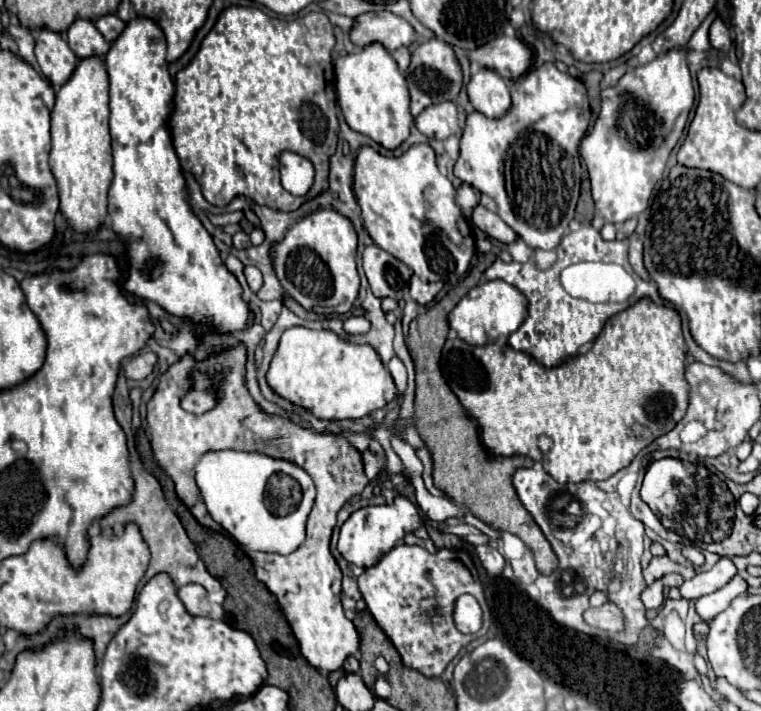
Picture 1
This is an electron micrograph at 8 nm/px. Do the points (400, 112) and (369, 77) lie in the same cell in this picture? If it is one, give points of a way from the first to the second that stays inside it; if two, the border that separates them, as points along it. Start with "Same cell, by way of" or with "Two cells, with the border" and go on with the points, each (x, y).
Same cell, by way of (384, 94)

